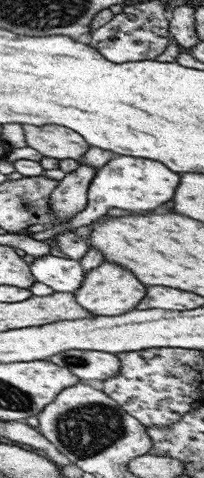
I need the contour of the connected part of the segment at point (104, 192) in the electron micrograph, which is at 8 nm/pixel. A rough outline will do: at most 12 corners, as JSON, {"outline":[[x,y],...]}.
{"outline":[[119,155],[97,170],[88,205],[67,228],[29,233],[45,242],[93,224],[109,209],[157,209],[179,175]]}

